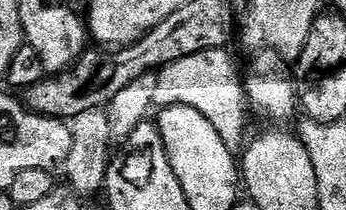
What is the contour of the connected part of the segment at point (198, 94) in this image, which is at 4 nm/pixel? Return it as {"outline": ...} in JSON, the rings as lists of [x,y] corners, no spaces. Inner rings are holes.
{"outline":[[[228,48],[202,50],[202,54],[190,54],[187,58],[178,58],[178,62],[170,62],[170,66],[160,69],[156,76],[154,98],[157,109],[190,106],[190,110],[198,110],[202,118],[210,118],[214,130],[218,130],[218,138],[226,142],[226,150],[236,154],[245,147],[249,135],[250,109],[245,81],[236,73],[236,60],[230,53]]]}

